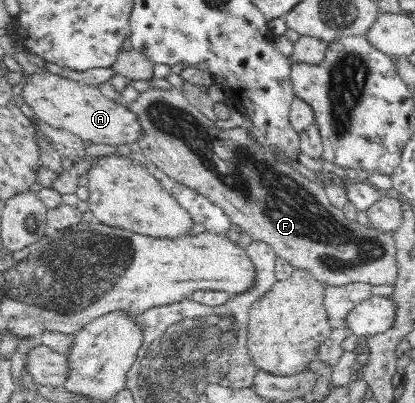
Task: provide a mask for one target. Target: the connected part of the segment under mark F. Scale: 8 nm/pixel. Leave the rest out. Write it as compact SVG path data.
M151 88L140 93L129 108L138 114L142 124L144 137L138 144L148 162L154 163L168 176L220 206L231 221L254 241L270 244L279 257L286 259L296 269L309 271L324 285L343 286L354 282L371 286L396 285L397 249L392 234L347 219L341 209L330 203L323 182L311 182L289 165L276 162L274 154L253 141L244 125L227 131L216 128L211 119L191 105L176 89Z

